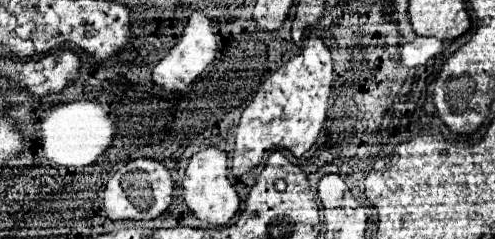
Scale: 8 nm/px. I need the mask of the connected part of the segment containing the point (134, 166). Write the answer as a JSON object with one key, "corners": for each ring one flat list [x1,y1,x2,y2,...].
{"corners":[[133,159,127,161,105,185,105,213,109,219,155,219,173,199,173,179,169,169,157,159]]}

